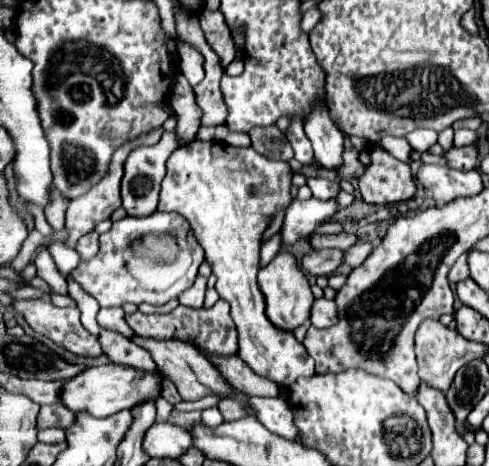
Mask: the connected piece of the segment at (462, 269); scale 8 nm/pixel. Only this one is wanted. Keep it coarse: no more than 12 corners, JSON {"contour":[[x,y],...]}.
{"contour":[[466,254],[450,268],[450,284],[468,278]]}

